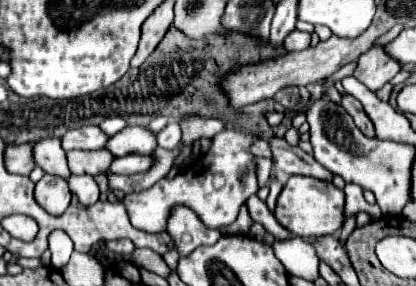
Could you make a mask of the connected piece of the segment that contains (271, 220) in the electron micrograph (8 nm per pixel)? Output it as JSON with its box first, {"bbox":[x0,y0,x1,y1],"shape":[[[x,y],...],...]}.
{"bbox":[247,194,291,240],"shape":[[[253,194],[253,196],[249,198],[247,208],[249,208],[251,218],[253,218],[255,222],[263,224],[263,226],[265,226],[265,230],[269,230],[277,240],[285,240],[285,238],[289,238],[289,236],[291,236],[291,234],[289,234],[289,230],[285,230],[285,228],[277,222],[277,218],[269,212],[269,208],[265,206],[265,202],[261,202],[257,194]]]}

